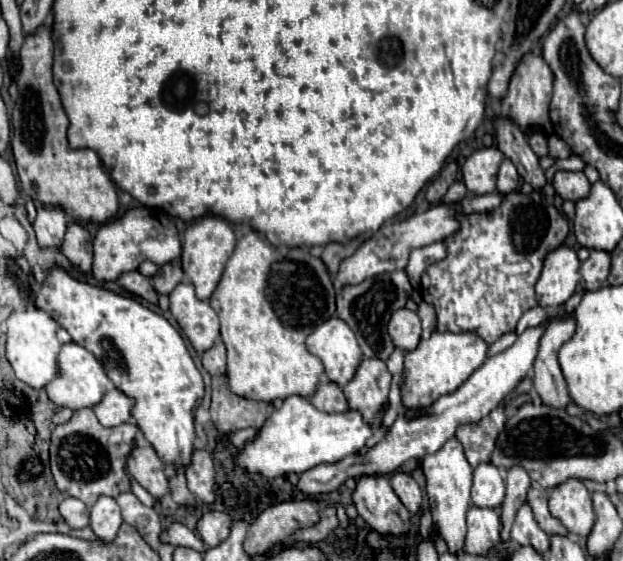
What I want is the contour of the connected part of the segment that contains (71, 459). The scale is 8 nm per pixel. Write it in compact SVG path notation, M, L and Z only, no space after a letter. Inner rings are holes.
M92 409L74 411L68 423L56 425L50 443L50 469L56 481L56 487L76 499L86 501L88 507L96 503L100 495L118 497L124 491L130 491L130 477L126 473L126 459L134 447L136 433L140 431L134 423L124 423L120 427L110 429L102 427ZM112 435L118 435L118 443L110 445Z

